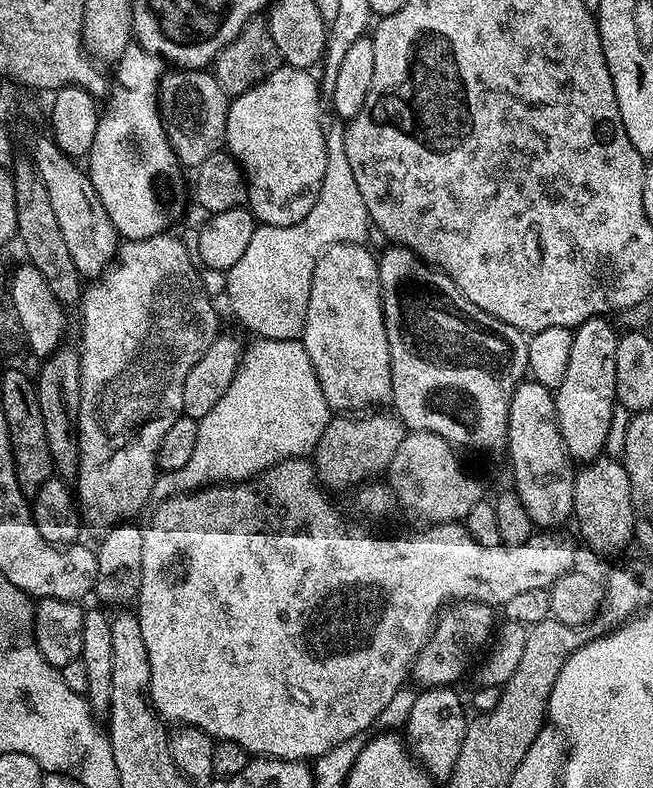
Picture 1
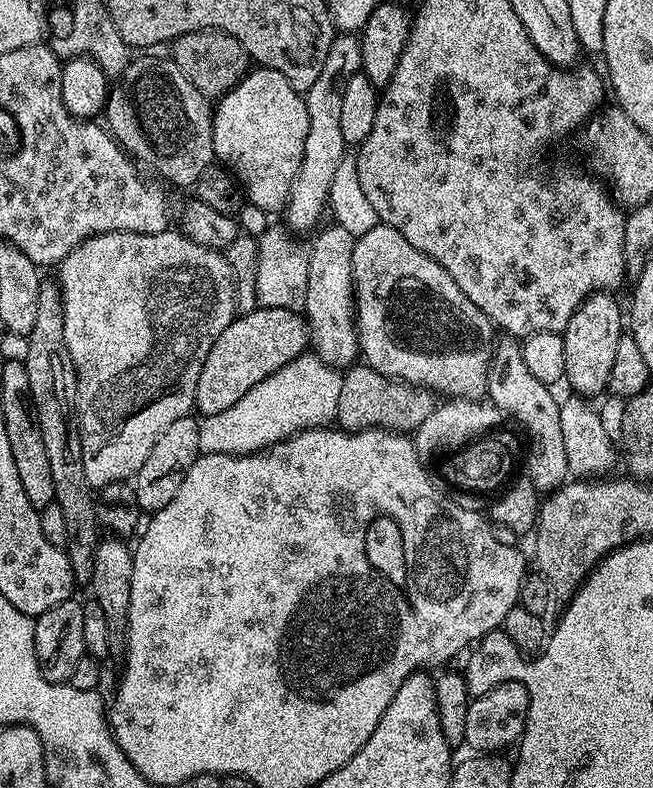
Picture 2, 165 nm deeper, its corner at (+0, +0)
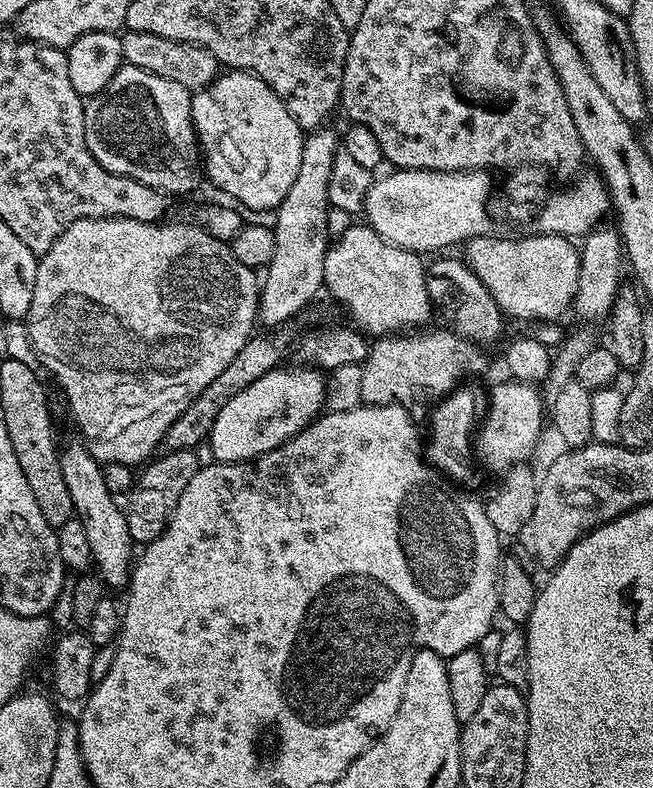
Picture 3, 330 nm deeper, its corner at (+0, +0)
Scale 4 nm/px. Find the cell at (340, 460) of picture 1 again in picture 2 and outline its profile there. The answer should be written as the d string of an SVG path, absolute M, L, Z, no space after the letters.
M360 362L349 367L342 375L335 423L344 430L383 428L401 434L412 434L418 426L422 426L422 422L426 422L426 418L430 418L436 405L437 401L428 389L416 388L402 380L392 380Z

